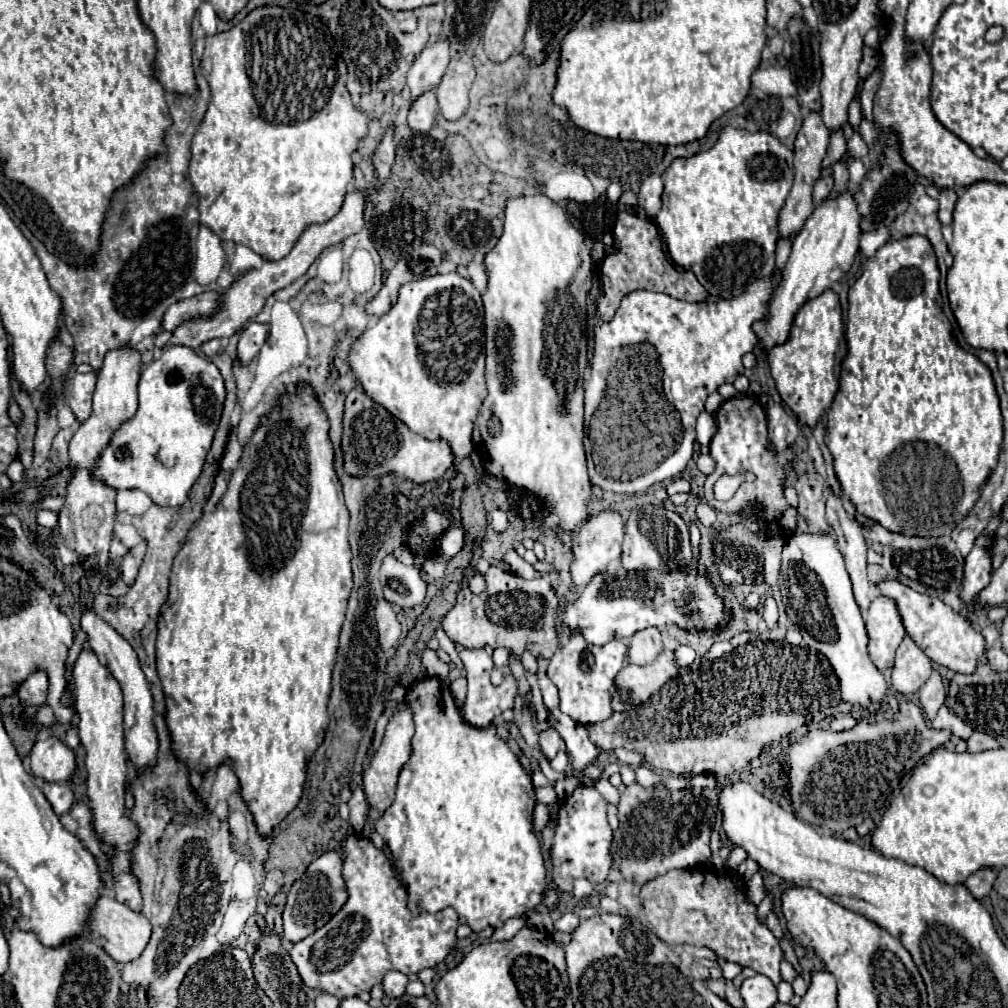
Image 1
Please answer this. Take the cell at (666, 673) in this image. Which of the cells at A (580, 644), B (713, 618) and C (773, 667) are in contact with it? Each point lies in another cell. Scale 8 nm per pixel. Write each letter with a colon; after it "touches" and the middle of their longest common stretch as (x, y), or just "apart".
A: touches (614, 686)
B: apart
C: touches (667, 682)

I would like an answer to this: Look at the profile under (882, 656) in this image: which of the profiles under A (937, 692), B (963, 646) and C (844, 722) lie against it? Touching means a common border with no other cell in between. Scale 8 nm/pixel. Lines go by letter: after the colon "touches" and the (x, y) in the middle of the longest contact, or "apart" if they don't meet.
A: apart
B: touches (896, 608)
C: apart

